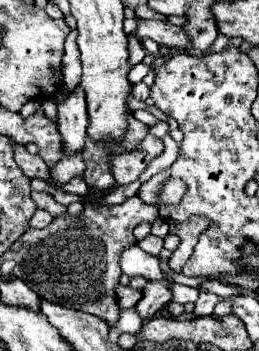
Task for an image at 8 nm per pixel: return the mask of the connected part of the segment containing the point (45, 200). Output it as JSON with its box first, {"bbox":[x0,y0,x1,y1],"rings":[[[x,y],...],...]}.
{"bbox":[32,192,66,218],"rings":[[[32,192],[32,200],[36,202],[36,206],[38,206],[38,208],[42,208],[42,210],[50,212],[54,218],[58,218],[58,216],[66,214],[66,206],[58,204],[58,202],[56,202],[50,194],[46,194],[46,192]]]}

